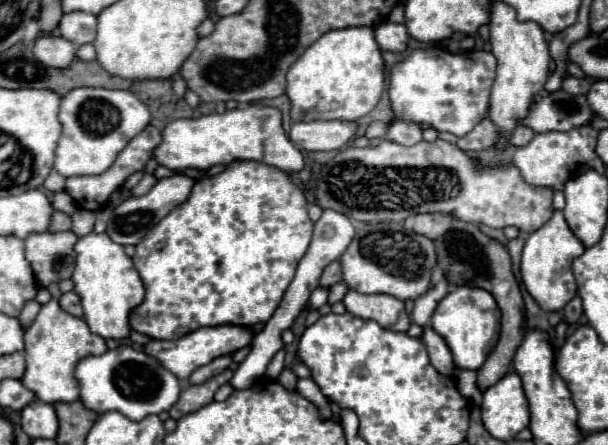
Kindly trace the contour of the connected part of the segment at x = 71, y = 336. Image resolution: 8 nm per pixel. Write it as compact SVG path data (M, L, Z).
M50 285L48 287L52 299L42 305L40 313L36 315L34 323L26 329L24 335L24 357L26 357L26 373L22 377L22 383L36 393L36 397L44 403L70 403L76 401L80 397L80 387L78 381L74 377L74 369L78 365L80 359L88 357L88 355L102 355L106 353L106 341L98 335L94 335L86 321L80 317L74 317L66 311L60 309L58 299L60 299L60 289L58 285Z

